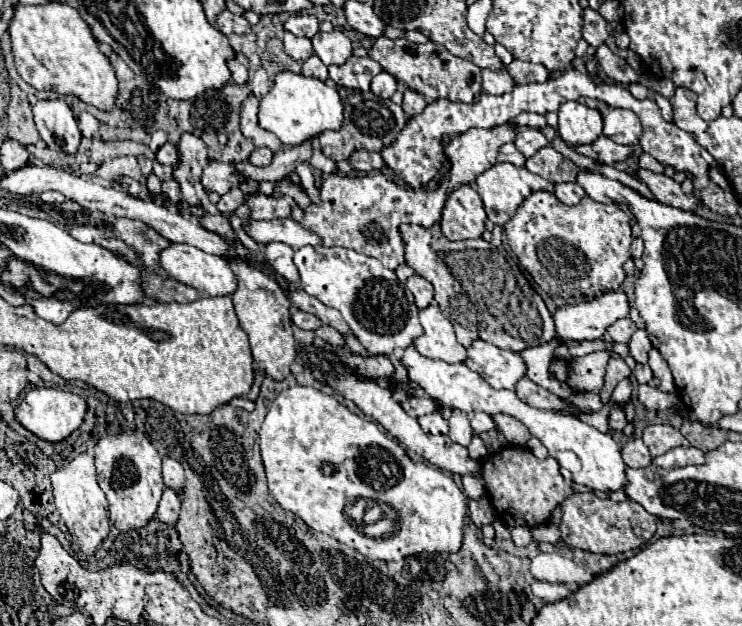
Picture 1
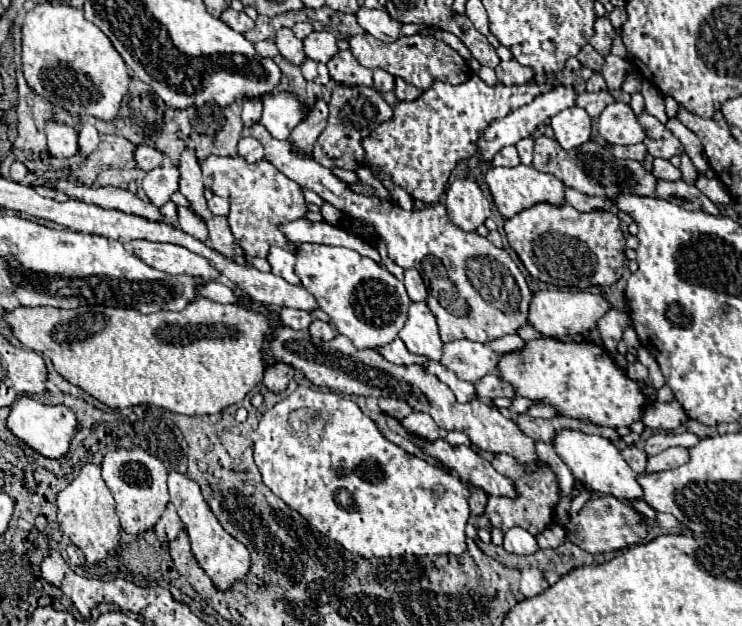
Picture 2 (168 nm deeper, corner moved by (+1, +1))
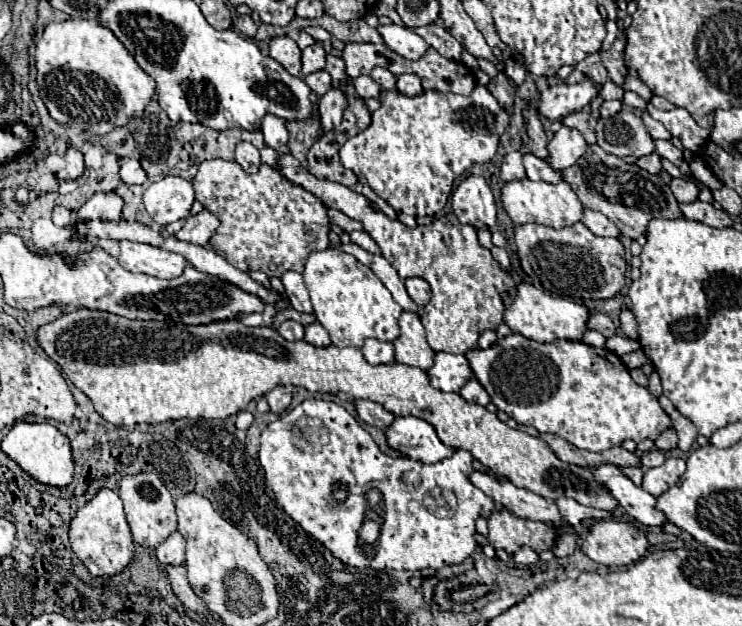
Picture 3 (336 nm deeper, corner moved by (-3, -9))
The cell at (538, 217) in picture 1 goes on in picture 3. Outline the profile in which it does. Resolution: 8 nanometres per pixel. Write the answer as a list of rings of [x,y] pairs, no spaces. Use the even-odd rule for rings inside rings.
[[[581,222],[563,230],[543,224],[523,224],[515,228],[515,244],[521,268],[531,276],[535,286],[541,286],[555,296],[573,300],[605,300],[619,294],[625,286],[627,264],[623,244],[617,238],[595,236]]]

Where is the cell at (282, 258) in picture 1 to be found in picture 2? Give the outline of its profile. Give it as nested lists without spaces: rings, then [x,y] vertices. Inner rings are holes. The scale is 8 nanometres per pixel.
[[[273,246],[269,250],[267,260],[269,260],[271,272],[275,272],[275,276],[285,278],[289,284],[301,284],[297,274],[293,272],[293,264],[295,264],[293,250],[287,250],[287,248],[281,248],[281,246]]]

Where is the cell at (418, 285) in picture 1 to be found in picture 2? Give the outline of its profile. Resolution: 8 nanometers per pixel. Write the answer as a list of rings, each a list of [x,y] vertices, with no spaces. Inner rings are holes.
[[[405,270],[405,288],[407,288],[407,294],[413,302],[423,302],[427,298],[427,288],[423,284],[423,278],[417,270]]]

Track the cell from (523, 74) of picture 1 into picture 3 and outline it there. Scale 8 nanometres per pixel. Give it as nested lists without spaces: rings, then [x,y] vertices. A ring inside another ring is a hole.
[[[499,72],[495,78],[489,80],[487,90],[491,90],[491,94],[497,98],[497,102],[499,102],[503,108],[511,108],[511,106],[513,106],[515,86],[511,84],[511,80],[509,80],[503,72]]]

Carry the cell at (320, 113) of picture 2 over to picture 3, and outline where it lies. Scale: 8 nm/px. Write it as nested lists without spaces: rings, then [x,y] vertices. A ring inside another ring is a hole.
[[[331,88],[325,96],[319,98],[319,120],[321,120],[321,130],[329,132],[335,128],[335,124],[341,122],[343,110],[347,106],[347,98],[343,90]]]

